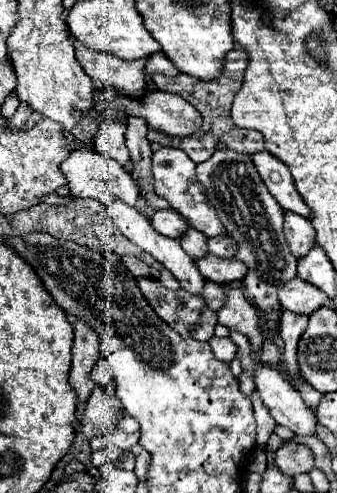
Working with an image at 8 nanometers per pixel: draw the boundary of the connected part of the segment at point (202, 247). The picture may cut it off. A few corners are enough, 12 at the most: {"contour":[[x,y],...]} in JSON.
{"contour":[[188,225],[180,245],[190,257],[208,253],[206,237]]}

